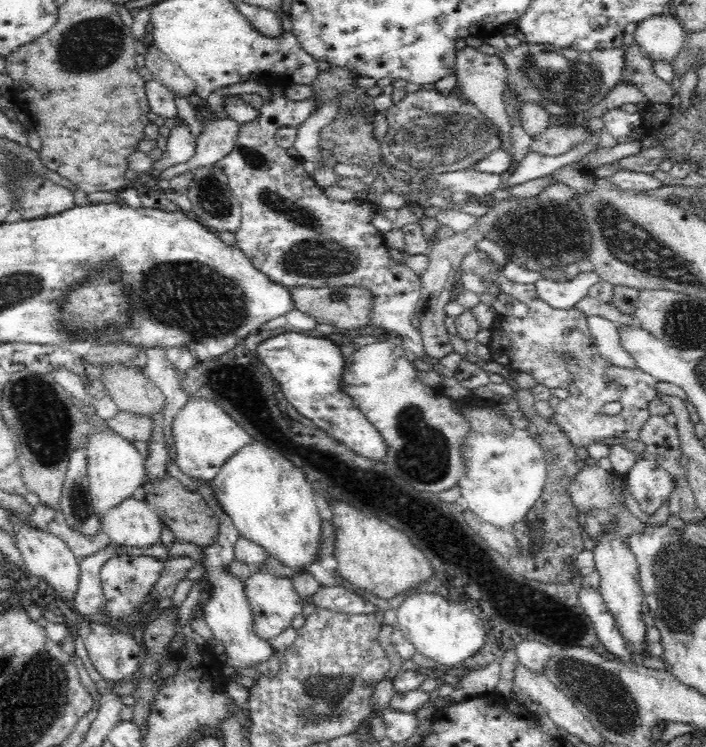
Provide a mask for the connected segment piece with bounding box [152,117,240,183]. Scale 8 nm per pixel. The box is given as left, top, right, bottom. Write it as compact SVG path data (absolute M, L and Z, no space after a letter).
M226 117L216 120L216 122L211 121L206 123L203 126L203 129L204 131L202 134L196 138L196 145L198 146L196 146L195 156L188 160L188 162L174 166L172 169L165 171L158 179L152 179L152 181L154 180L157 183L161 180L170 181L180 174L189 171L196 172L197 169L213 166L218 160L222 160L224 156L230 154L230 152L237 146L236 140L238 140L240 134L240 124L236 123L236 121Z

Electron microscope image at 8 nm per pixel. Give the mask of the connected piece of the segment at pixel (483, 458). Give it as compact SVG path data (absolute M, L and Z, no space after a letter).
M468 404L454 405L469 422L469 431L461 444L466 472L457 484L461 490L461 504L466 504L466 508L483 521L510 531L516 522L525 519L527 512L534 506L544 490L548 469L542 447L530 436L527 429L514 428L510 414L500 406L480 408L480 406L468 406Z

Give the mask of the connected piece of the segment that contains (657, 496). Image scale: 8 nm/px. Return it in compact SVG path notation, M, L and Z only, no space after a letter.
M639 459L627 474L627 488L638 502L640 510L654 514L662 504L669 501L674 492L674 477L654 459Z

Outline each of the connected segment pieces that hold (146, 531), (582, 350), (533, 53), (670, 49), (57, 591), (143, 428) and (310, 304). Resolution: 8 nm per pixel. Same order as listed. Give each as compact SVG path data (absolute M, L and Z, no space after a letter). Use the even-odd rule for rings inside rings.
M126 498L101 517L100 530L122 546L148 548L160 544L161 518L144 499Z
M501 268L493 274L493 280L497 282L502 293L510 294L528 305L529 313L524 318L497 317L490 327L491 339L488 343L491 359L508 368L510 372L529 372L536 380L536 384L542 384L550 389L562 388L570 392L564 399L552 397L549 405L554 409L554 414L546 418L554 421L562 427L562 432L568 435L570 443L574 446L587 447L590 443L601 438L622 438L639 440L639 434L644 423L651 417L648 405L657 397L656 381L652 376L638 370L637 367L624 368L612 365L598 352L596 339L590 333L586 323L586 314L576 308L570 310L558 310L546 304L536 292L534 284L520 284L512 282L502 274ZM609 402L619 402L622 410L616 416L608 416L601 408Z
M525 42L508 47L502 54L496 54L495 59L502 60L508 69L504 89L510 87L510 91L517 96L519 108L524 102L532 102L558 119L573 118L577 113L588 111L602 102L626 70L624 47L586 52Z
M669 13L658 14L658 16L648 17L639 22L633 34L635 43L646 51L652 60L664 60L664 62L671 63L683 45L685 33L681 22L673 13Z
M9 508L4 509L8 513L8 519L13 525L16 536L15 544L20 550L29 575L47 582L50 588L54 590L54 596L56 595L63 604L64 602L70 602L77 594L79 577L81 576L81 568L77 556L61 538L54 536L47 529L40 530L39 528L29 526L25 522L25 515L9 510Z
M119 410L112 418L106 421L106 424L116 433L122 435L128 441L148 442L152 436L154 423L149 416L144 414L132 414Z
M297 286L289 289L296 310L310 314L320 328L363 328L371 319L372 297L361 286L310 288Z

